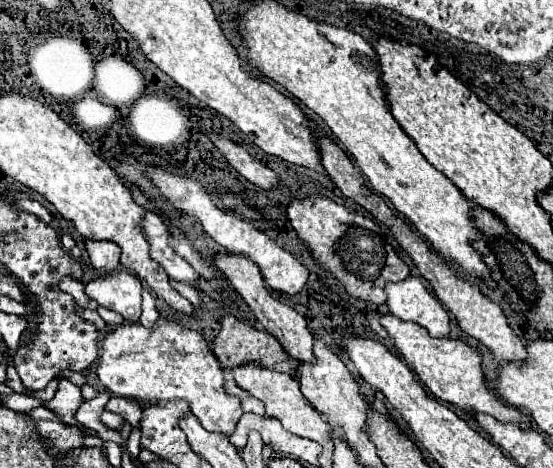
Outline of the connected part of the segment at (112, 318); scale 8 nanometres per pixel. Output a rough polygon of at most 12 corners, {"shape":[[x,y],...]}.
{"shape":[[98,306],[98,314],[108,326],[122,324],[124,318],[114,310]]}

